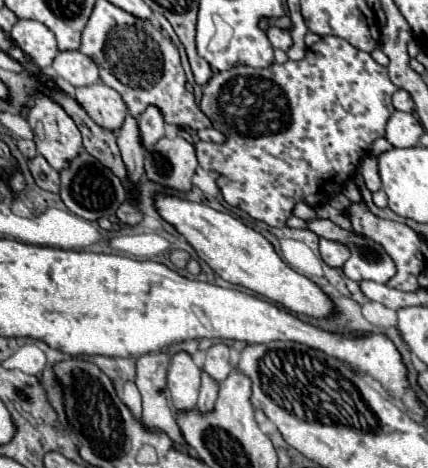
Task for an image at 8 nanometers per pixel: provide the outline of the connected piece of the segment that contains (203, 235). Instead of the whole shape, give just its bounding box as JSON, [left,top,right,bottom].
[155,194,335,318]

